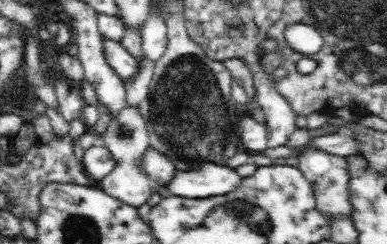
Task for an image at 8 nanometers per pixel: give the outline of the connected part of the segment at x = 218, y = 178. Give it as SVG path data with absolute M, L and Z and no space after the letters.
M203 164L199 170L178 171L166 188L175 196L201 199L231 192L239 188L241 180L243 177L229 166Z

